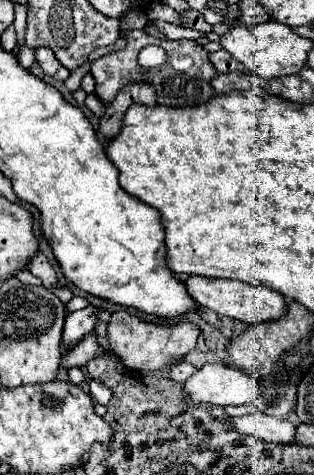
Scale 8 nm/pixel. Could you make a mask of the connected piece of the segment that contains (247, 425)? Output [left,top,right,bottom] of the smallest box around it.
[228,410,296,444]

